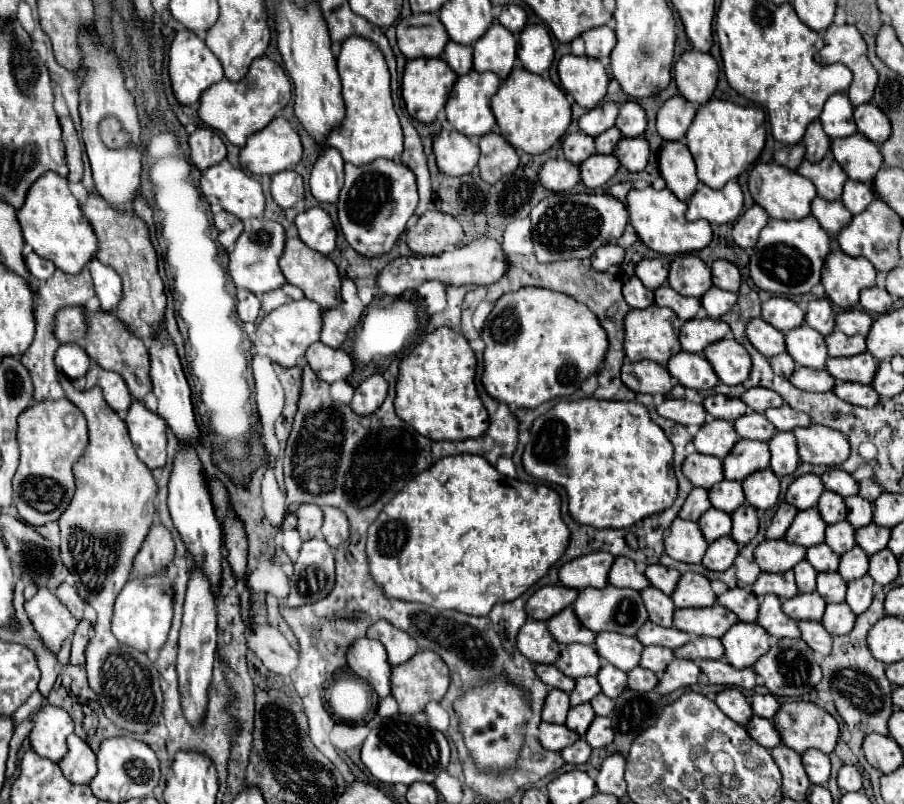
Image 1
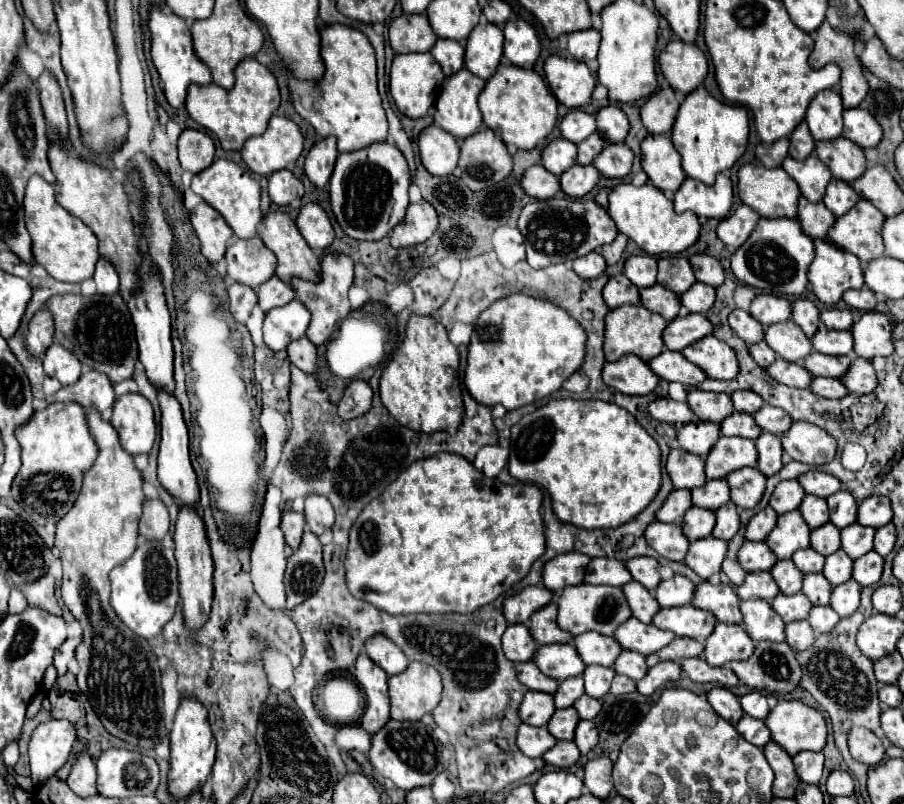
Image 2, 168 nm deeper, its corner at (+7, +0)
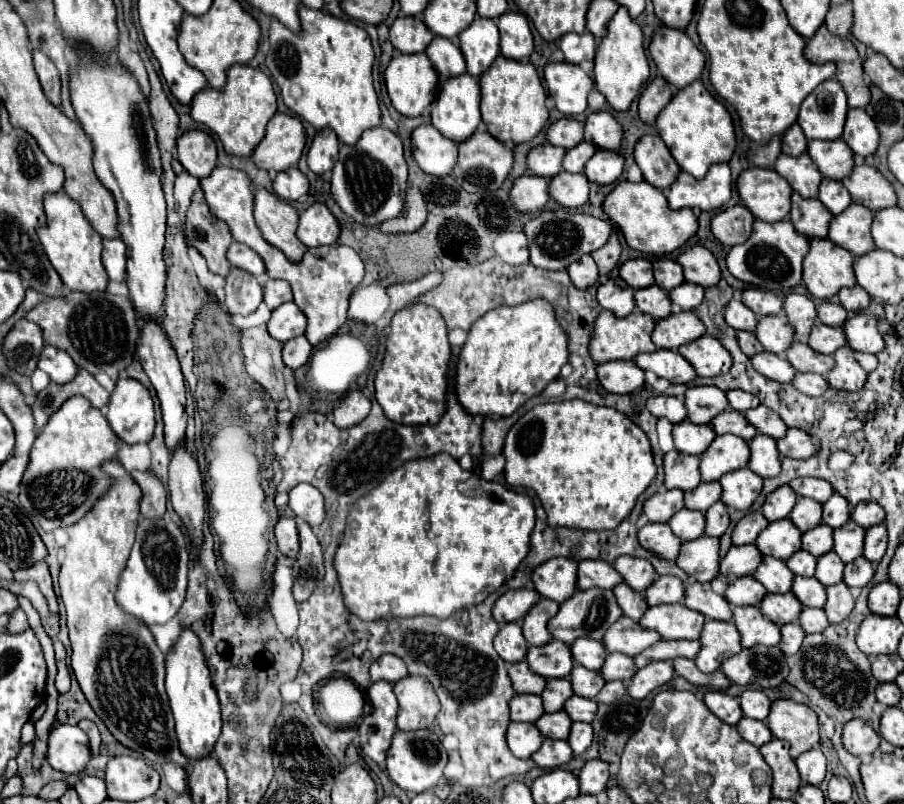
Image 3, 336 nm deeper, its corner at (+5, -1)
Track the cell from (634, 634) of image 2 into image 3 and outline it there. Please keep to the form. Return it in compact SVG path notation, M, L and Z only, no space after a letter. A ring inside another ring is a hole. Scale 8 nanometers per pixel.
M620 617L604 635L602 643L610 653L618 651L630 657L636 657L646 647L658 643L662 637L650 629L644 629L640 623L632 621L630 617Z

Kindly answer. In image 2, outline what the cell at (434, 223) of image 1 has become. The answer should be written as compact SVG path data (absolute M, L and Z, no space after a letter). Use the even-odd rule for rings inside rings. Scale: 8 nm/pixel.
M426 200L418 204L410 204L404 220L390 232L390 244L394 248L414 246L426 242L438 226L438 214Z

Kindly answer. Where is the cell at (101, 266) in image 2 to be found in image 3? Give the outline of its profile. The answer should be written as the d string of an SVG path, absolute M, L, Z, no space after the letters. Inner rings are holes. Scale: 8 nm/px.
M104 239L102 263L108 273L108 281L124 281L126 277L126 245L120 239Z

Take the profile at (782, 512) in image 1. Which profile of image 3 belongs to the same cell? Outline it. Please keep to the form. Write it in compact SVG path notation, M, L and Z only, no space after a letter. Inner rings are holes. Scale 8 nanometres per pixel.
M752 511L746 517L742 517L732 533L734 545L748 545L754 543L756 537L768 527L768 519L760 511Z

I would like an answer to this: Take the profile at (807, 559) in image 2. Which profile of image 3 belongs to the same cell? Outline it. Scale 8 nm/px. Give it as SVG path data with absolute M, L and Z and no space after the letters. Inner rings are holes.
M800 549L796 551L788 561L786 565L790 567L790 571L794 575L804 575L804 577L812 577L814 571L816 571L816 565L818 565L818 559L814 555L810 555L808 551Z

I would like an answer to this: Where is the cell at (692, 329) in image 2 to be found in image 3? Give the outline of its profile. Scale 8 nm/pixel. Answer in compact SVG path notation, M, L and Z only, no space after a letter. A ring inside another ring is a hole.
M682 311L658 321L652 333L652 341L658 349L678 349L680 345L700 339L704 333L706 327L702 327L698 315L692 311Z

